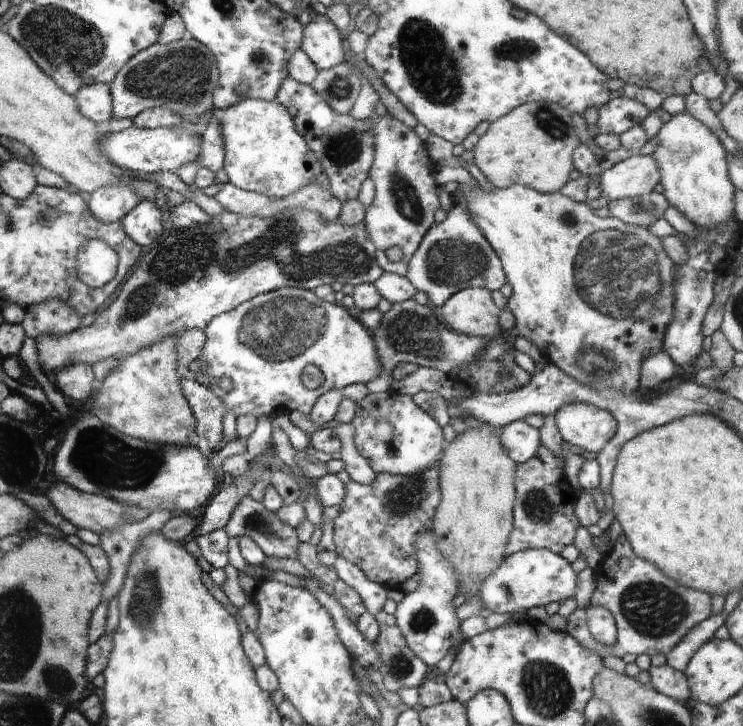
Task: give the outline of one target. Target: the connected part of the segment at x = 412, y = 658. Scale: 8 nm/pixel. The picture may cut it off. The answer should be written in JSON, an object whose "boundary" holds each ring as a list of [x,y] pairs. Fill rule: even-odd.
{"boundary":[[[380,609],[374,618],[379,624],[376,641],[382,657],[379,671],[384,688],[396,694],[403,686],[419,688],[420,682],[433,672],[432,669],[410,650],[394,615]]]}

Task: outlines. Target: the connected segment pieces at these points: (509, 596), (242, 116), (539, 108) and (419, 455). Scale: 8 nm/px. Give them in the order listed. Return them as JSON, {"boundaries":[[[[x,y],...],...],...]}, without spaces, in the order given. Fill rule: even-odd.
{"boundaries":[[[[526,549],[506,556],[504,562],[483,582],[480,598],[483,606],[492,613],[523,614],[534,606],[563,603],[574,597],[578,589],[576,580],[577,572],[561,553],[548,549]]],[[[244,99],[221,114],[225,144],[223,168],[234,186],[281,199],[324,174],[322,163],[298,134],[292,115],[282,103]]],[[[532,101],[491,122],[472,151],[474,163],[496,189],[520,183],[541,193],[555,193],[570,180],[573,152],[580,144],[568,110],[556,103]]],[[[392,391],[368,393],[356,403],[355,409],[357,411],[351,422],[354,426],[354,444],[361,456],[370,460],[370,466],[375,473],[415,476],[441,458],[446,445],[442,428],[411,396]],[[380,420],[386,420],[394,426],[394,438],[388,444],[374,436],[376,422]]]]}

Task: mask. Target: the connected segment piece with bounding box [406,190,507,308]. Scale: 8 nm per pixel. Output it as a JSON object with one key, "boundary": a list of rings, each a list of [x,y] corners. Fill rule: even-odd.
{"boundary":[[[455,190],[451,193],[451,201],[453,205],[445,220],[428,230],[418,250],[410,258],[406,276],[416,291],[422,290],[428,296],[428,305],[441,308],[452,294],[462,289],[476,287],[492,292],[500,290],[507,283],[500,257],[472,220],[465,198]]]}

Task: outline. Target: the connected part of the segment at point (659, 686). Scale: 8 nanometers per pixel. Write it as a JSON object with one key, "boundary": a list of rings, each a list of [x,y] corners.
{"boundary":[[[668,663],[649,668],[651,685],[662,694],[683,704],[690,703],[690,691],[684,672],[676,670]]]}

